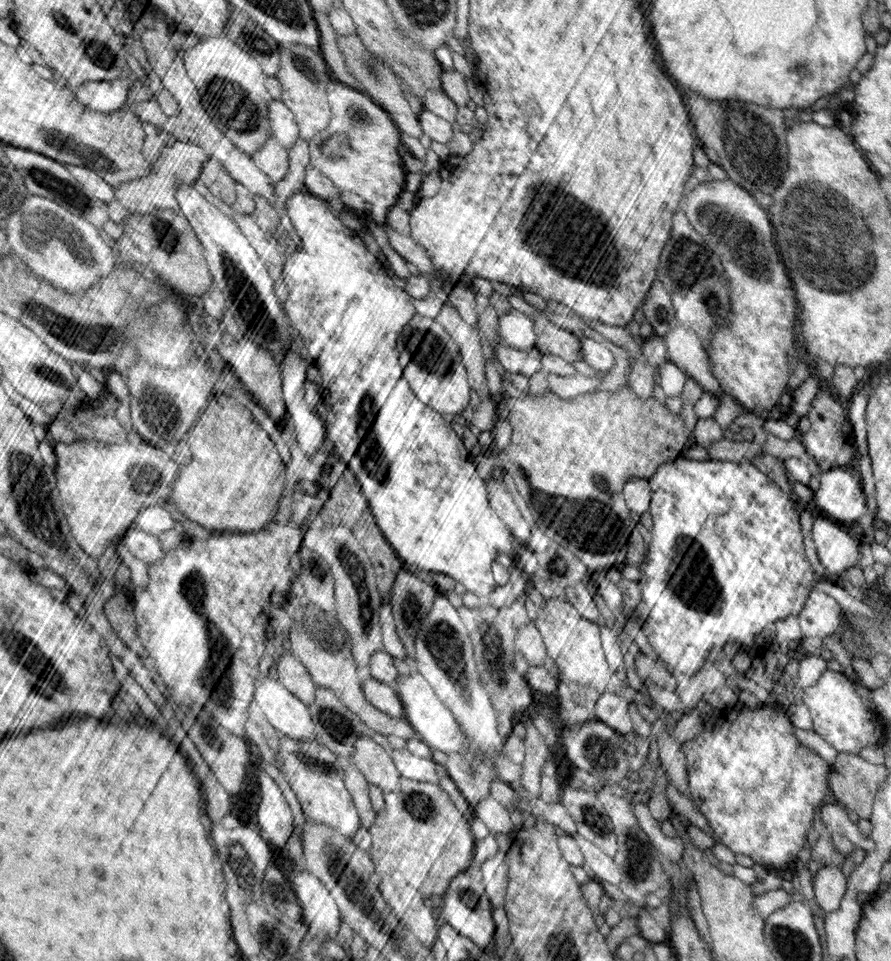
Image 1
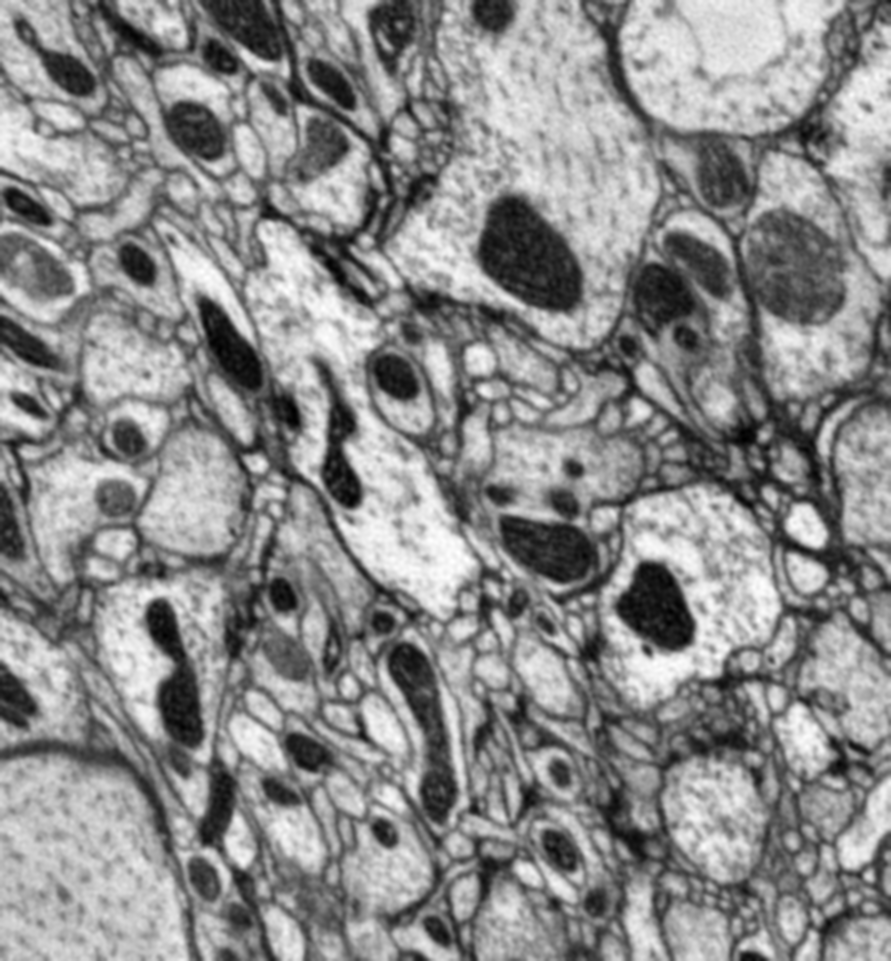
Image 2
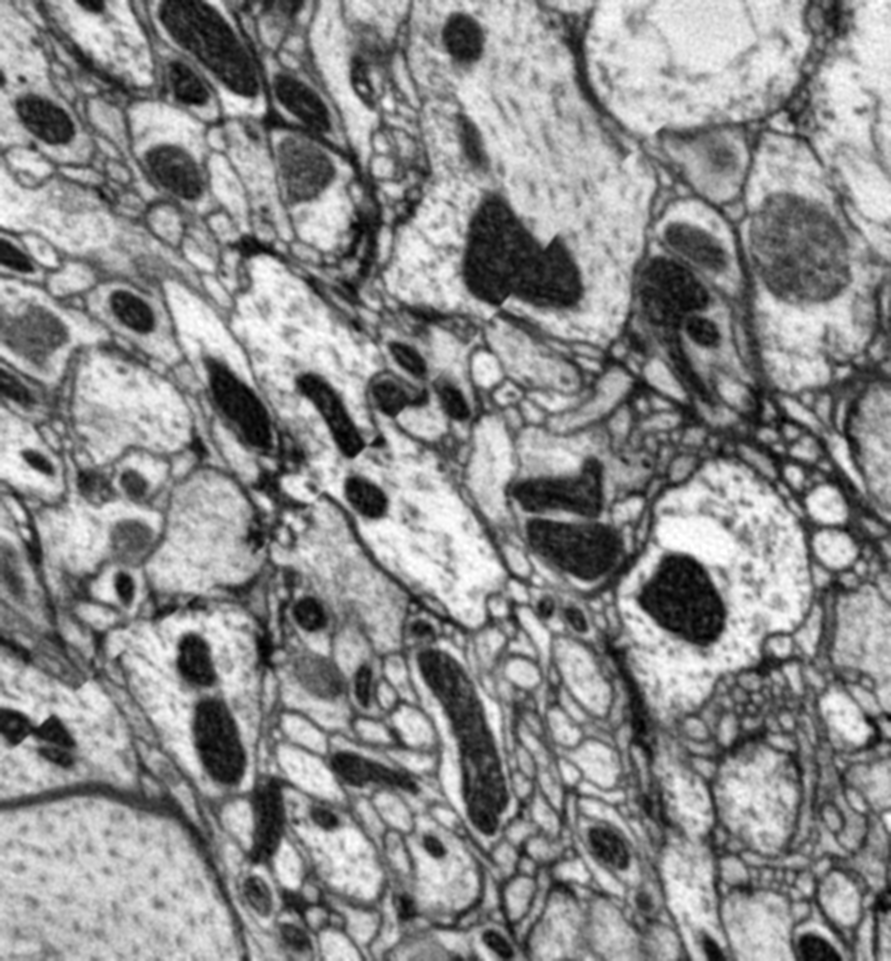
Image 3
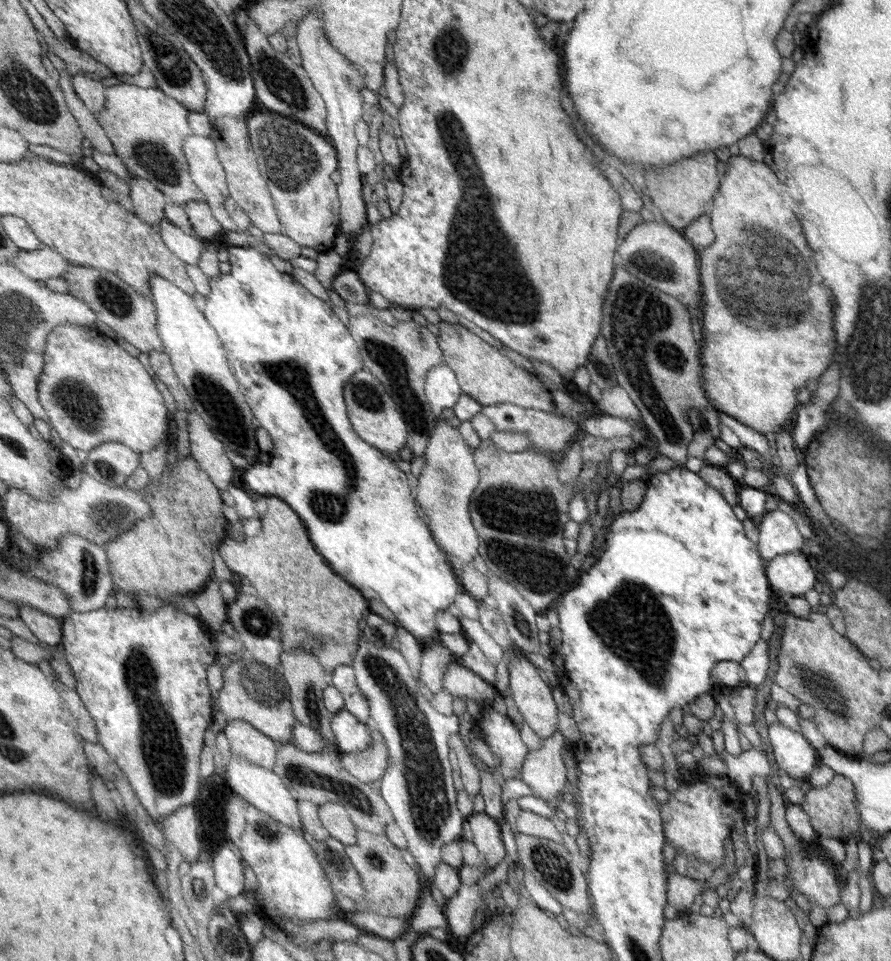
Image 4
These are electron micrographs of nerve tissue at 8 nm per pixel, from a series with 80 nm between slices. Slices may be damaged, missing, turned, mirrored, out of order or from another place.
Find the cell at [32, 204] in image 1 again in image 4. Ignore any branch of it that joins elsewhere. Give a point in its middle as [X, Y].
[10, 313]

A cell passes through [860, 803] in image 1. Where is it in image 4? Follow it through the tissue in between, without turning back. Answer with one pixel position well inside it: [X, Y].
[831, 811]

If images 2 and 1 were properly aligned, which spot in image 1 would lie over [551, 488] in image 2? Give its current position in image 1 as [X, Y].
[586, 463]

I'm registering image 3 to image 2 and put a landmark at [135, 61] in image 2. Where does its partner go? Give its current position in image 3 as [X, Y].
[109, 104]

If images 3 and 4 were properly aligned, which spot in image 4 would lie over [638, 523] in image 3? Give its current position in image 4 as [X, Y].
[591, 542]

